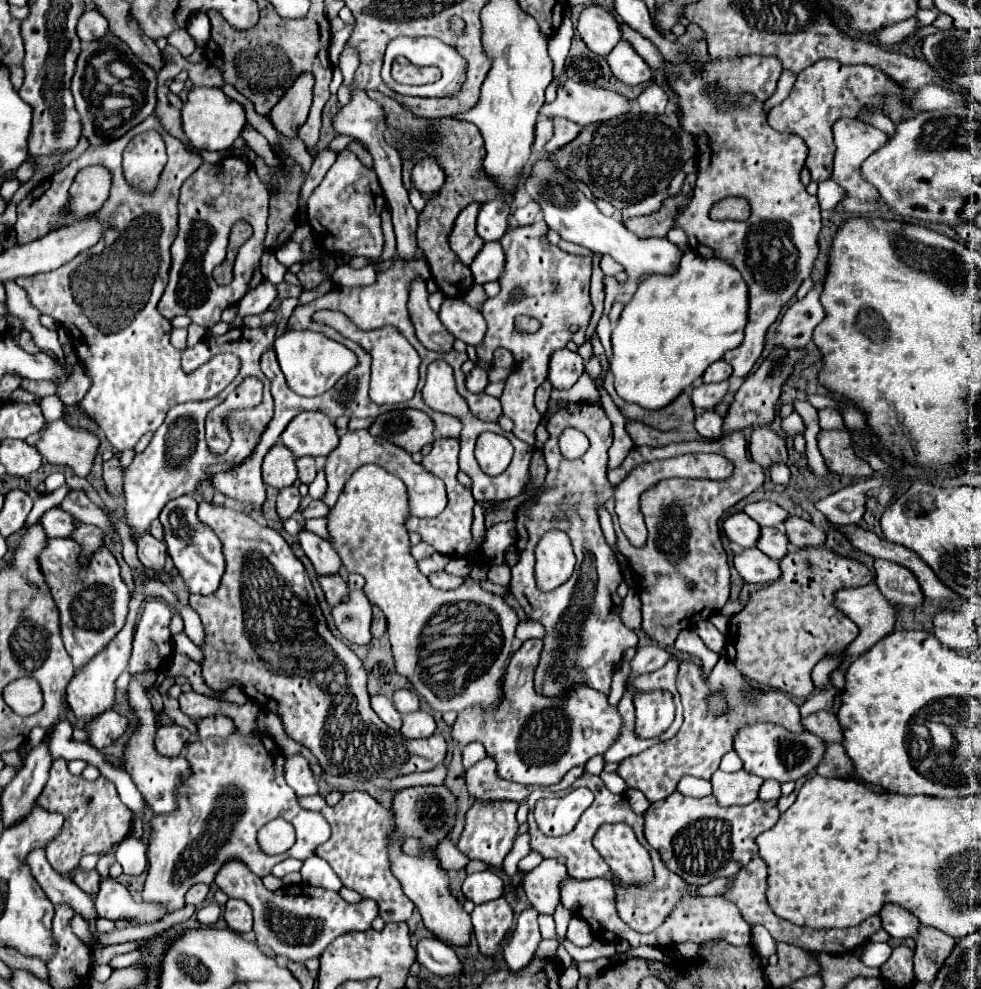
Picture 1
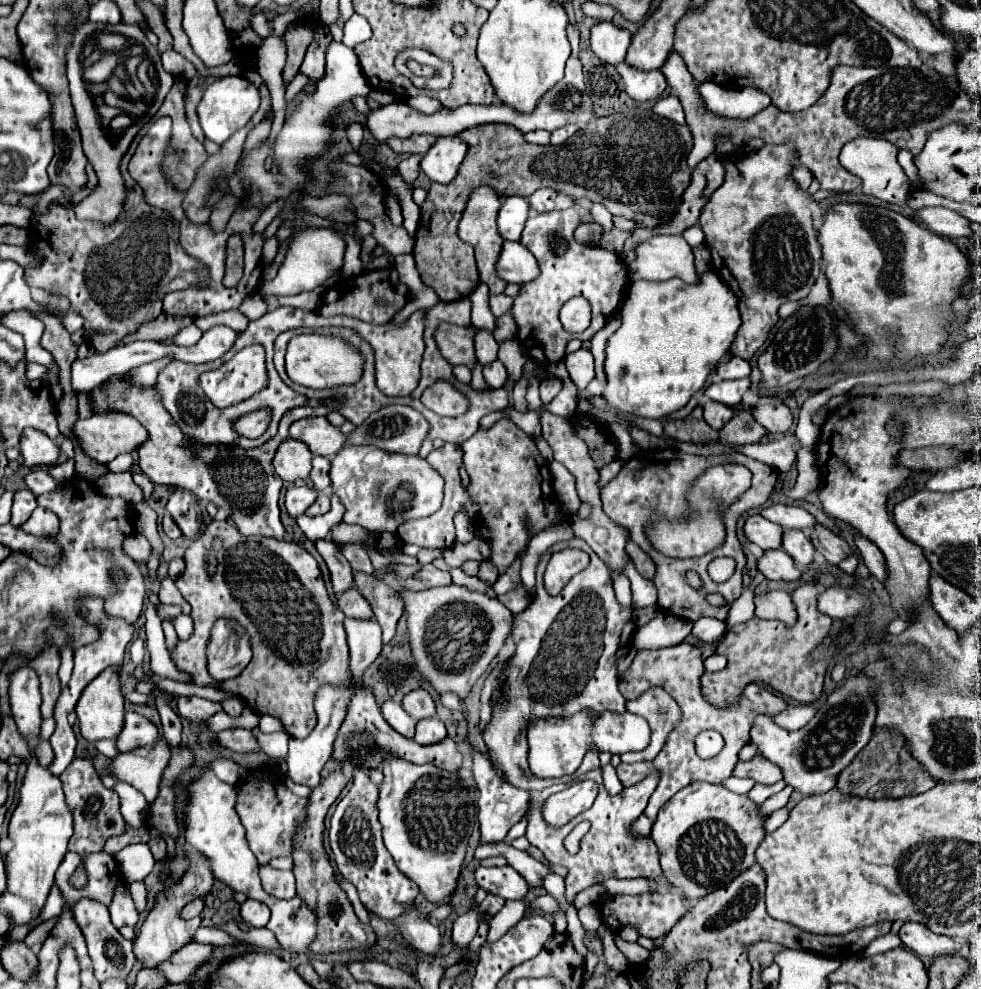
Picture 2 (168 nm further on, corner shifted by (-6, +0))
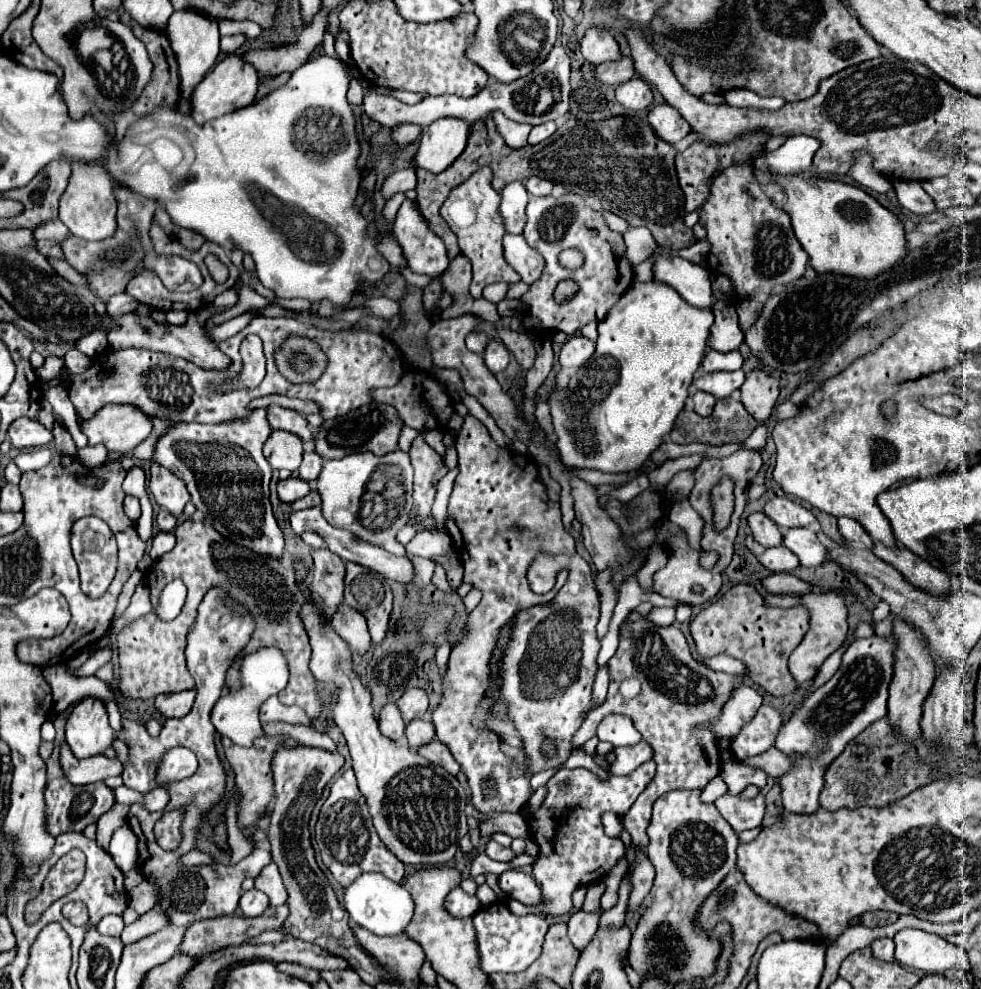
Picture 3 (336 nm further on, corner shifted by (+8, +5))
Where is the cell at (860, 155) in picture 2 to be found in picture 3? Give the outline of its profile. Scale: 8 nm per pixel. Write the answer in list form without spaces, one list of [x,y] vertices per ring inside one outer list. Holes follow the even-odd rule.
[[[860,154],[858,162],[854,164],[854,170],[850,170],[850,176],[864,188],[872,188],[876,192],[888,192],[892,190],[892,180],[888,180],[886,176],[878,174],[872,168],[872,158],[868,154]]]

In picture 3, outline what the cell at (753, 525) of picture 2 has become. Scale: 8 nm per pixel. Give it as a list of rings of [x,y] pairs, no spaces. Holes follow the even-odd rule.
[[[764,512],[752,514],[748,518],[748,524],[750,524],[750,530],[754,534],[754,540],[760,542],[762,546],[770,548],[770,546],[780,546],[782,544],[782,532]]]

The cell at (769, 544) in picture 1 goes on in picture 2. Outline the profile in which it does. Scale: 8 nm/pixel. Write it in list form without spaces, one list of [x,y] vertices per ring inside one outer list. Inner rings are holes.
[[[784,529],[784,535],[782,535],[782,551],[786,551],[796,561],[796,565],[808,567],[812,563],[814,545],[810,543],[810,539],[806,539],[806,535],[802,531]]]

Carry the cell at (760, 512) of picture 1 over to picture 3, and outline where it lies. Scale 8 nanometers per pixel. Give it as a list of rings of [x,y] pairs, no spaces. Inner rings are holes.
[[[788,498],[770,500],[764,506],[764,512],[766,512],[768,518],[772,518],[778,524],[778,528],[782,532],[786,532],[790,528],[796,528],[796,526],[808,526],[808,524],[812,524],[816,520],[814,514],[808,508],[796,504],[792,500],[788,500]]]

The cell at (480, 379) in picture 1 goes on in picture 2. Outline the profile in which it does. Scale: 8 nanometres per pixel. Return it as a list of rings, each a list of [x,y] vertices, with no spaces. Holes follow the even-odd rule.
[[[496,359],[494,363],[490,363],[490,365],[486,365],[486,367],[482,369],[482,375],[484,375],[484,381],[486,381],[486,385],[488,385],[490,389],[502,387],[502,385],[506,383],[506,379],[508,379],[508,373],[506,373],[504,365],[502,365],[498,359]]]

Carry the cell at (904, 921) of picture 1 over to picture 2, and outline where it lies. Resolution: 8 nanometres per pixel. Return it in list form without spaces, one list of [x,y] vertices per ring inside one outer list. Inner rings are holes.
[[[906,921],[900,929],[900,939],[904,947],[914,951],[918,957],[938,957],[938,955],[950,955],[958,953],[958,945],[944,935],[932,933],[926,925],[916,921]]]

